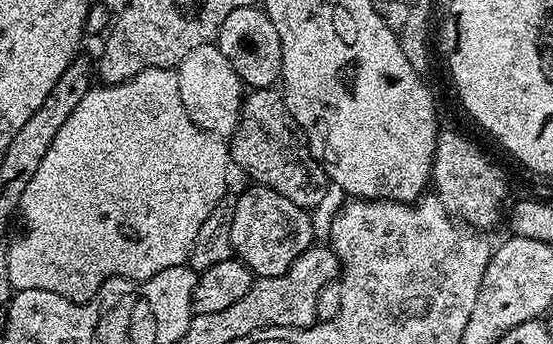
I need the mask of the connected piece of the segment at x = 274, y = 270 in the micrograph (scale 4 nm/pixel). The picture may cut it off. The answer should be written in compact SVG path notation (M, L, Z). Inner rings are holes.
M255 184L249 185L249 187L241 198L235 199L236 207L230 224L230 240L235 257L246 263L256 278L282 276L282 272L286 272L290 268L290 264L294 264L294 260L298 260L298 256L302 256L302 252L306 252L308 247L313 245L311 213L305 207L286 200L286 196L282 196L270 188Z

